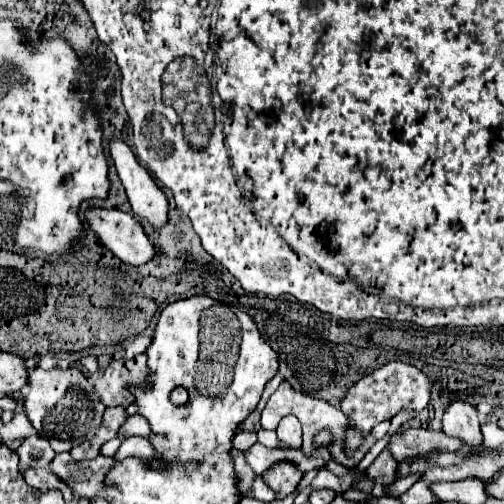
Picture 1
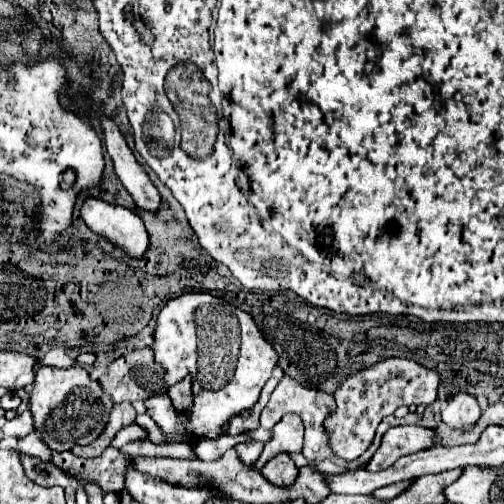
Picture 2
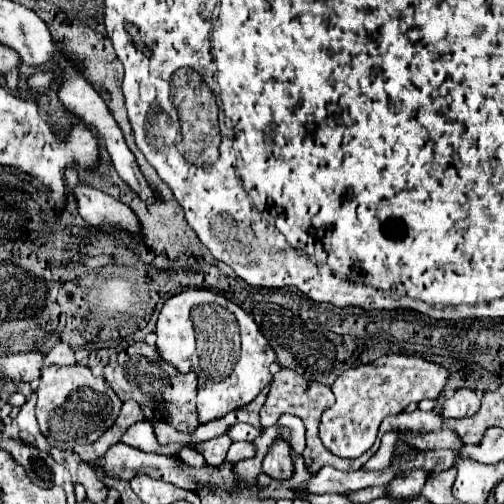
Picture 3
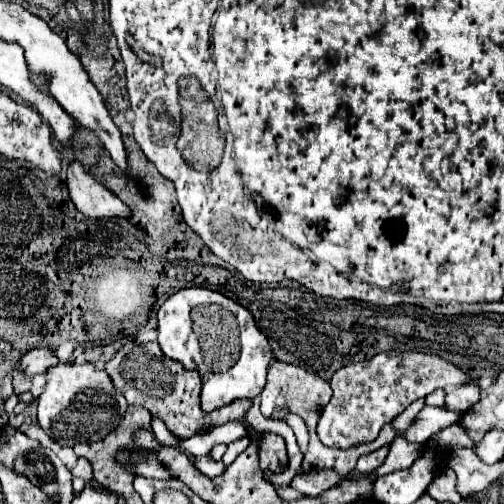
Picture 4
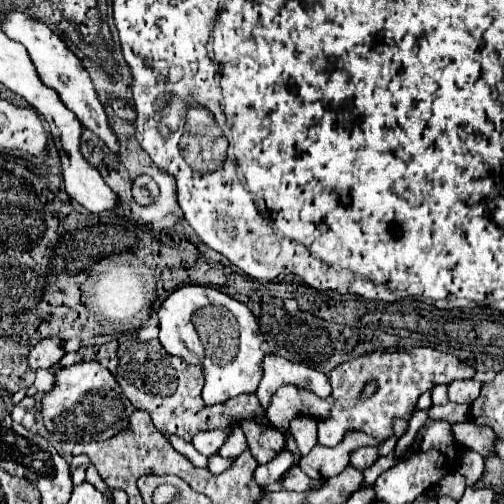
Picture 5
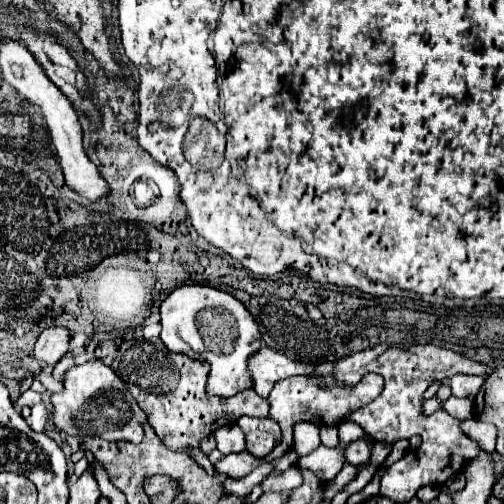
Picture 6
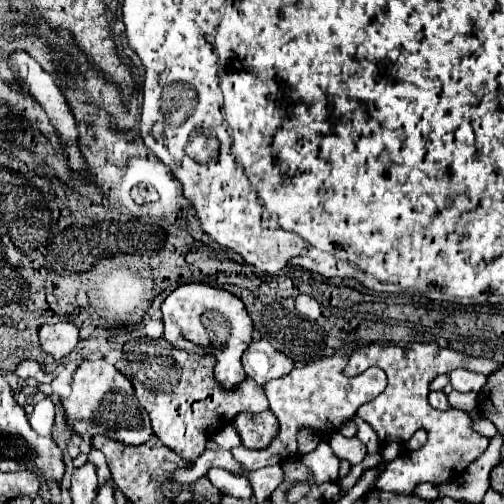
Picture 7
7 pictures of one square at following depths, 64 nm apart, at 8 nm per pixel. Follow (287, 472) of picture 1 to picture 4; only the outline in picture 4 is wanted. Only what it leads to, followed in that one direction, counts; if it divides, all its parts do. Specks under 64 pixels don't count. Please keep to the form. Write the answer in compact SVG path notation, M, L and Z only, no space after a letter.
M264 434L262 446L260 446L260 468L280 474L284 468L288 468L288 456L286 456L286 444L284 438L278 434Z

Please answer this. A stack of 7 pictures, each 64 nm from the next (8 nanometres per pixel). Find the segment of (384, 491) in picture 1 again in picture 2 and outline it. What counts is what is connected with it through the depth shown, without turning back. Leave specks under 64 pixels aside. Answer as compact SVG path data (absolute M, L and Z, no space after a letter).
M396 426L390 428L384 438L380 448L376 450L376 454L372 456L372 460L368 462L368 470L370 472L378 472L378 470L386 470L390 468L400 456L418 452L422 448L432 446L432 430L428 428L420 428L420 426Z

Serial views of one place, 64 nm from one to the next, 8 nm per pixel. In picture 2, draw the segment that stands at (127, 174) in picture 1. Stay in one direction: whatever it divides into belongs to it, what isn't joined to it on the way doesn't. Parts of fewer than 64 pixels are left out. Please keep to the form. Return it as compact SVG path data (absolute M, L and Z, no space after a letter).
M102 116L102 128L104 128L106 150L114 162L116 174L124 184L124 188L128 190L128 194L132 196L136 208L150 214L158 214L162 206L162 196L148 178L146 170L136 162L134 152L128 148L124 136L118 132L116 124L106 116Z

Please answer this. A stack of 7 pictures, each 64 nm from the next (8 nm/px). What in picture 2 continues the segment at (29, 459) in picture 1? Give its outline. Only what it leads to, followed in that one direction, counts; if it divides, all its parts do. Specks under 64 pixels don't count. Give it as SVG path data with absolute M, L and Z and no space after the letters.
M28 434L22 440L18 440L16 450L20 454L28 454L28 456L34 456L34 458L44 458L44 460L50 460L52 458L50 448L36 434Z

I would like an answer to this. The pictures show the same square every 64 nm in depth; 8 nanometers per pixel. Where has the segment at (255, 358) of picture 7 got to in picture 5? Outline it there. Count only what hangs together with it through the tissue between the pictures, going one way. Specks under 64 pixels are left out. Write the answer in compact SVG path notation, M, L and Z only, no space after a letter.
M268 354L262 362L262 368L264 368L264 378L258 386L256 396L264 410L268 410L268 404L270 404L274 392L286 384L296 384L300 388L308 388L310 392L314 392L320 398L330 396L332 388L328 384L328 376L310 366L294 364L282 356Z

